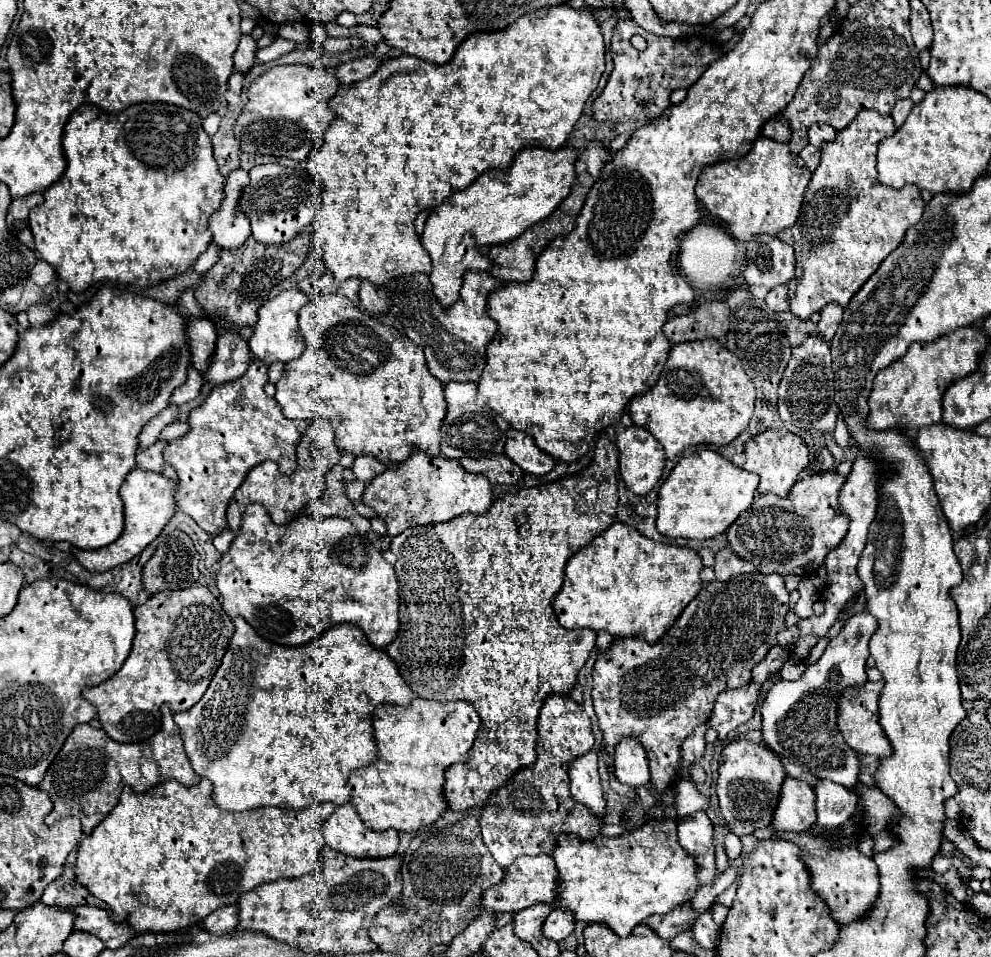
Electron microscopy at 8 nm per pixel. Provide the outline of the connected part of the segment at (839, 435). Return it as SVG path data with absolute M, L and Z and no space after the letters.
M838 417L838 425L836 425L836 431L834 431L834 439L836 443L842 447L842 449L848 449L850 447L850 435L848 435L848 429L844 425L844 421Z

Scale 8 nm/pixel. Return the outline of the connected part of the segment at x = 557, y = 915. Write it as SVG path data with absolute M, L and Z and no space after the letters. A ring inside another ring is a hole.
M552 909L548 919L542 925L542 933L546 939L562 941L574 931L574 917L568 909Z

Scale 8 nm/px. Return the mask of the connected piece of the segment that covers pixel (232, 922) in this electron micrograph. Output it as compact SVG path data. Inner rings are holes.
M224 905L222 909L216 909L214 913L210 913L204 923L206 923L206 929L210 929L212 933L228 933L232 931L236 925L238 925L238 905Z

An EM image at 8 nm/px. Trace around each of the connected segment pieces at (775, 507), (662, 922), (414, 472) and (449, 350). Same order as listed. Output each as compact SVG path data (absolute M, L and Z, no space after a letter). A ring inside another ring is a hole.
M834 471L812 473L800 479L788 497L756 495L752 509L744 511L726 531L732 551L766 575L812 575L846 535L848 519L838 509L838 491L844 481L846 479Z
M682 903L666 915L650 915L644 923L650 925L650 929L658 933L662 939L674 939L682 931L690 929L698 919L698 915L700 913L692 907L692 903Z
M414 453L402 463L402 473L400 469L386 469L374 477L362 493L362 503L372 507L386 523L388 535L396 537L414 525L442 523L464 513L486 513L492 505L492 487L484 475L466 473L454 459Z
M468 271L462 279L462 289L460 289L460 297L456 303L452 303L450 307L442 307L440 301L436 301L434 293L432 293L432 285L426 273L410 273L410 277L398 277L394 281L384 283L380 289L388 291L390 297L390 313L402 323L406 337L410 337L416 345L420 345L424 349L426 361L428 361L428 369L434 377L438 377L442 383L450 383L450 381L478 381L486 363L486 347L492 341L492 335L496 333L496 323L486 315L486 299L488 295L498 287L498 279L490 277L488 271L478 273L478 271Z

